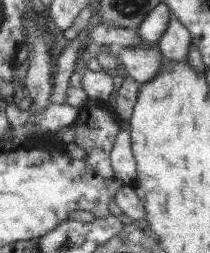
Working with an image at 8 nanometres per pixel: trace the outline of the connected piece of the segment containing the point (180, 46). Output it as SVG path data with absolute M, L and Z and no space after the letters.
M172 17L168 21L168 28L164 30L162 36L154 43L157 51L164 61L186 60L190 36L186 28Z

